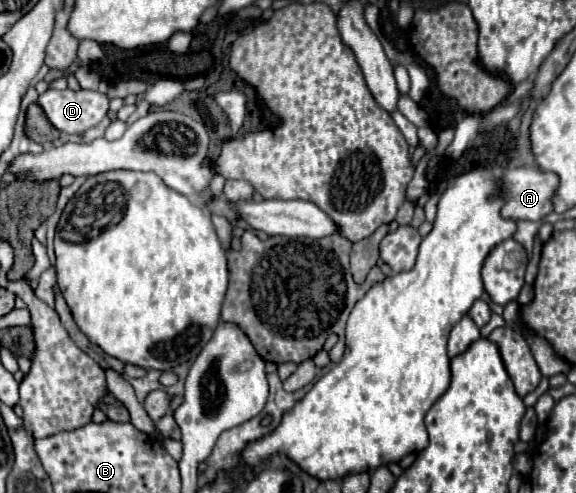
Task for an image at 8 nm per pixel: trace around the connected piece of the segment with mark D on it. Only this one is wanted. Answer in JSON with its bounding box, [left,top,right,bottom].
[38,89,110,134]

